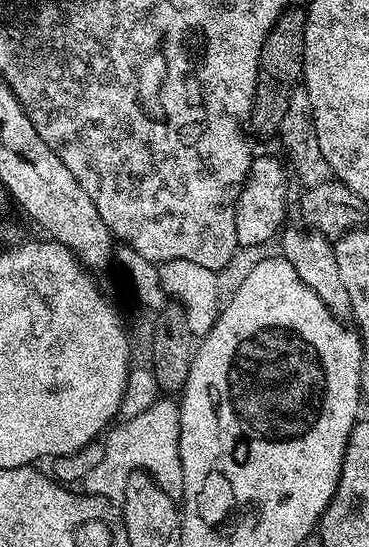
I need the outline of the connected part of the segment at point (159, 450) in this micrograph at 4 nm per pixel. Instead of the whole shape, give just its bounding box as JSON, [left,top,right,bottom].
[83,420,183,499]

